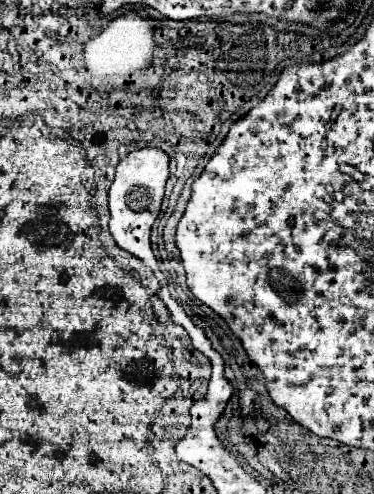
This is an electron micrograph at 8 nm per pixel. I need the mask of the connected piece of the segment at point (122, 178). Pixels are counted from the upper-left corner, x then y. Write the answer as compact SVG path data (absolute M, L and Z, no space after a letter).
M144 147L140 151L128 153L116 167L116 177L108 193L110 203L110 233L116 245L134 257L138 257L144 265L148 265L160 283L166 283L164 273L158 269L156 257L150 247L150 229L160 213L160 205L164 199L164 185L168 179L168 161L170 157L154 147Z

